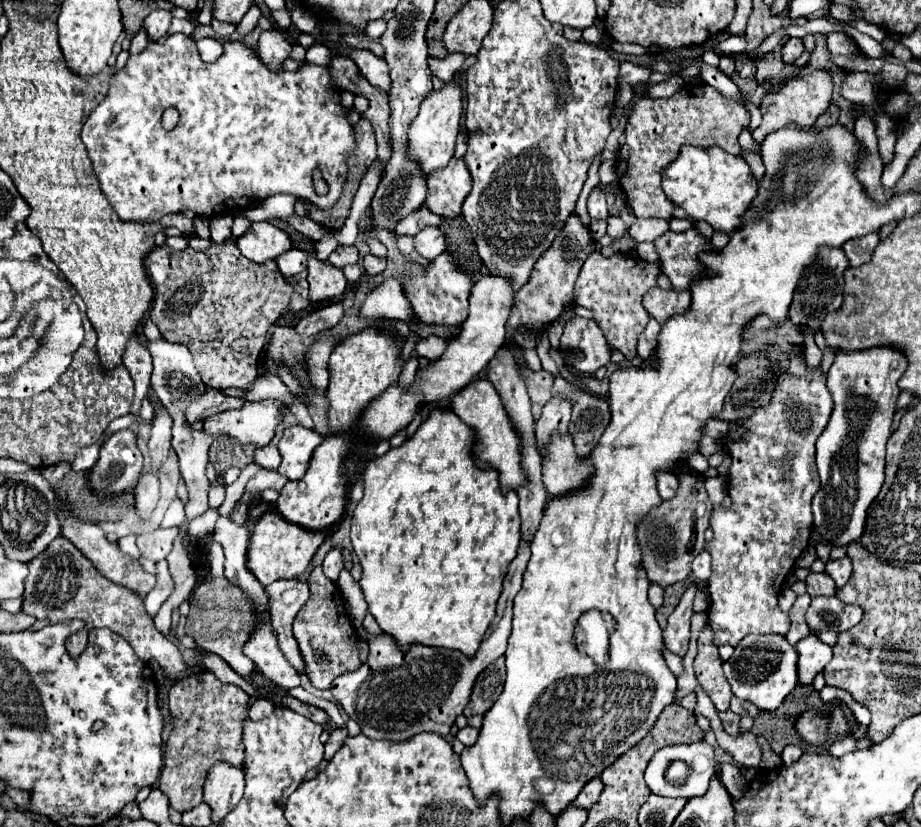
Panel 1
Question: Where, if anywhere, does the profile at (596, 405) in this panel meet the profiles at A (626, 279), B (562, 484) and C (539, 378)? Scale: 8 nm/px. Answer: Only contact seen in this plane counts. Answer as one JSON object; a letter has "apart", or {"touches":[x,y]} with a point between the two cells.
{"A":"apart","B":{"touches":[575,446]},"C":{"touches":[551,388]}}

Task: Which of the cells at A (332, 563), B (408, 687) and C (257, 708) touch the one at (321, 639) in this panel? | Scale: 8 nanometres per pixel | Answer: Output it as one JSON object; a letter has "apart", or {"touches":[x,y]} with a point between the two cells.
{"A":{"touches":[327,576]},"B":{"touches":[344,673]},"C":"apart"}

